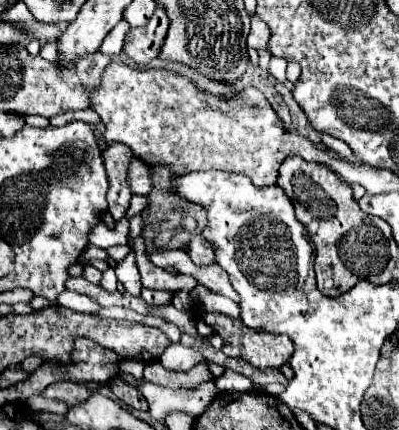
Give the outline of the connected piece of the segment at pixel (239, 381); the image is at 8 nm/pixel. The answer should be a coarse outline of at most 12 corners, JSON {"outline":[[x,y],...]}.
{"outline":[[224,371],[215,384],[220,391],[251,391],[248,377]]}

